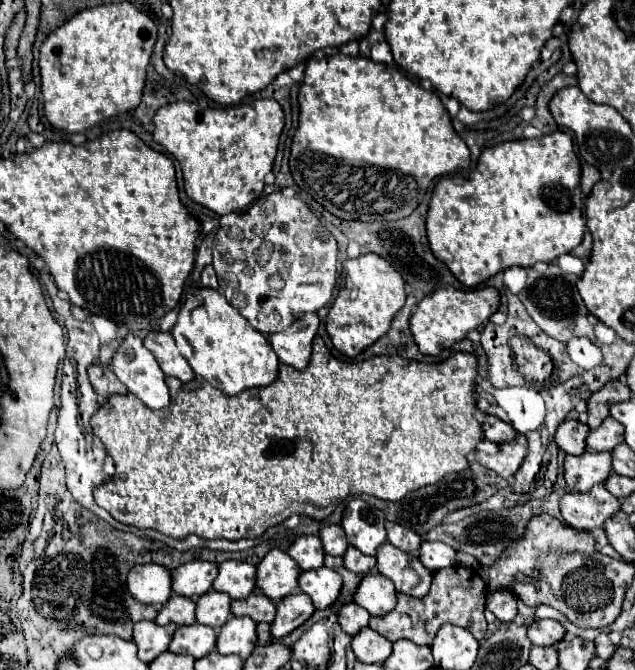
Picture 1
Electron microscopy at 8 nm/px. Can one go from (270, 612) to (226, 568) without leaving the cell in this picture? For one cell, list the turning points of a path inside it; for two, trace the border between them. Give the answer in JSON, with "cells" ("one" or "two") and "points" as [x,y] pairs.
{"cells":"two","points":[[233,600],[245,599],[246,597],[249,597],[253,592],[258,591]]}

